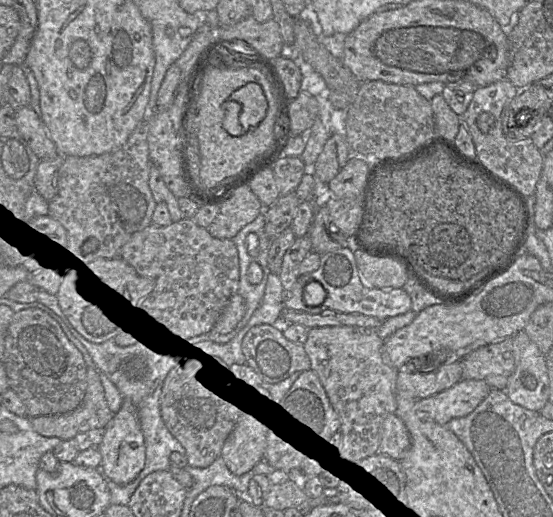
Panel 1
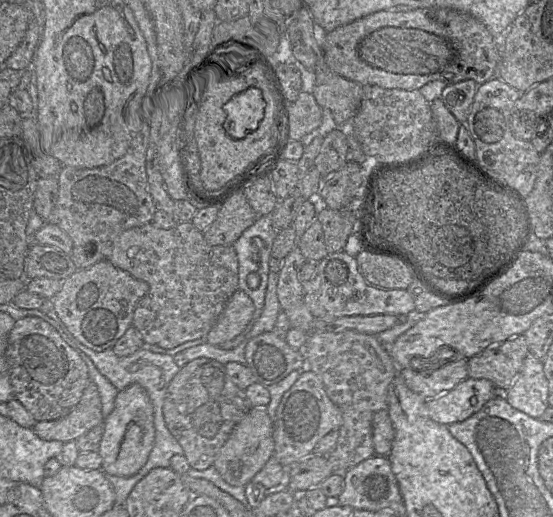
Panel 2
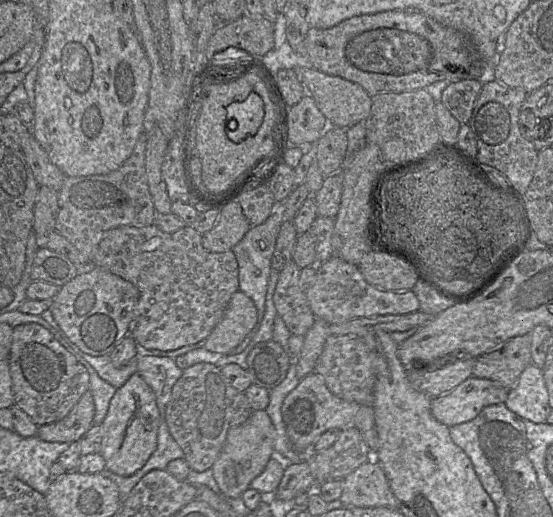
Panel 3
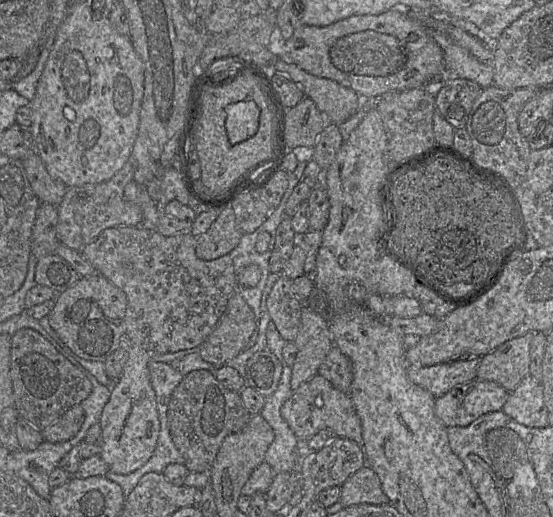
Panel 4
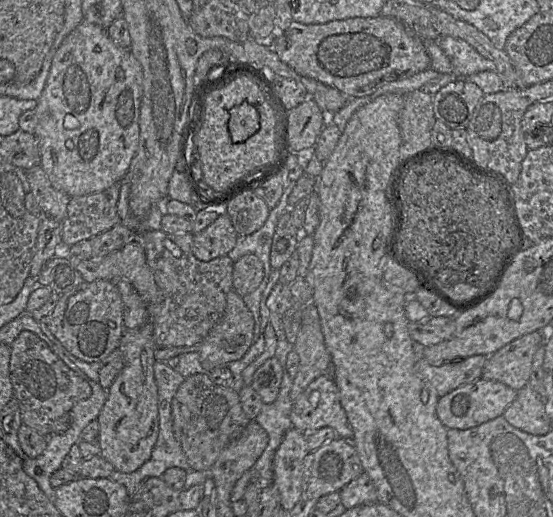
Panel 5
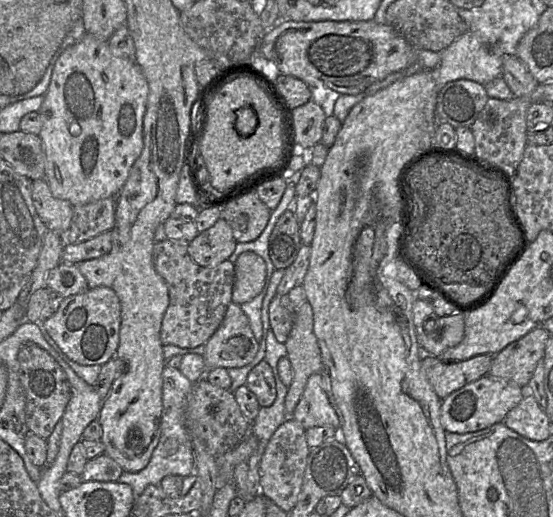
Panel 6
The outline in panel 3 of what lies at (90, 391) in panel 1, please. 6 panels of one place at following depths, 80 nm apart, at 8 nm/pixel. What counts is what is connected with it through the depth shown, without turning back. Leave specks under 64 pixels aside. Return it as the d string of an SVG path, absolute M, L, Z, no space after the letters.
M87 390L65 418L38 426L36 437L54 443L78 442L91 428L94 414L93 395Z

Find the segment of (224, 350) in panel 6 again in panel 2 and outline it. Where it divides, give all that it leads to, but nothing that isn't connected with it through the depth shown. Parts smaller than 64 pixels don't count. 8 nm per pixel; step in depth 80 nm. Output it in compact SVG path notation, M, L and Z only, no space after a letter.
M237 289L227 301L214 326L206 336L206 343L219 346L240 335L255 311L252 300Z

